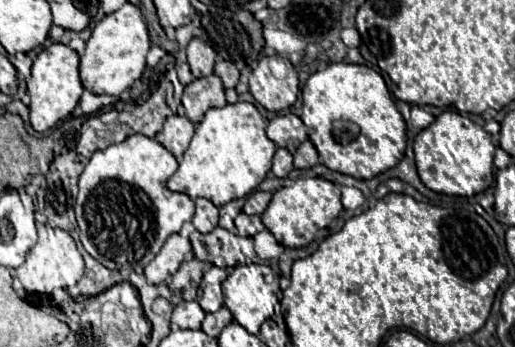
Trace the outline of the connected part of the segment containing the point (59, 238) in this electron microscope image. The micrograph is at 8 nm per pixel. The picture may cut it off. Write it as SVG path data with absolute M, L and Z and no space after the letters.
M38 225L38 243L30 249L26 261L16 269L16 275L26 291L50 295L58 287L74 287L84 277L84 259L70 233L48 225Z

